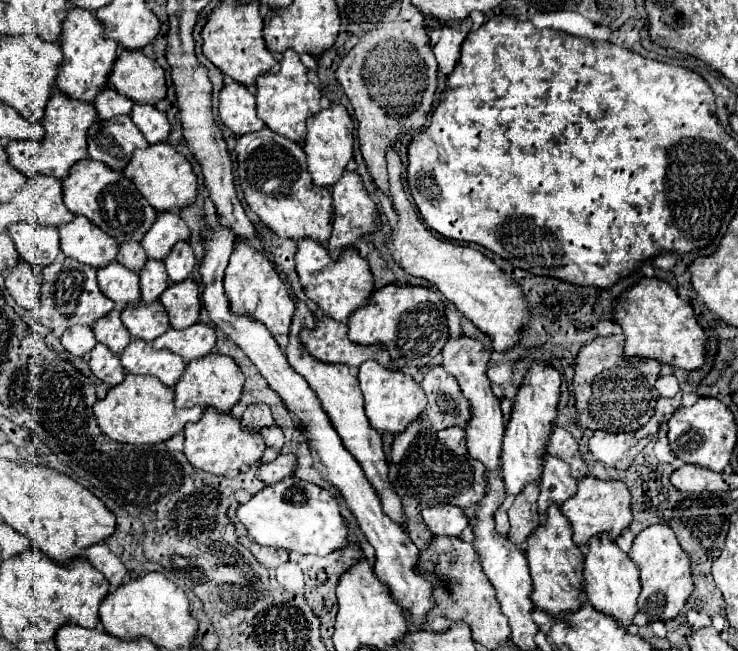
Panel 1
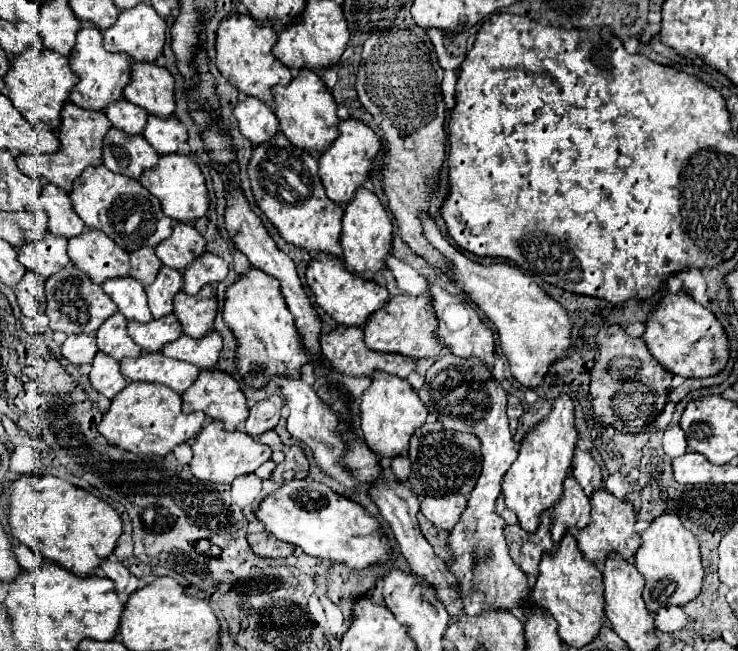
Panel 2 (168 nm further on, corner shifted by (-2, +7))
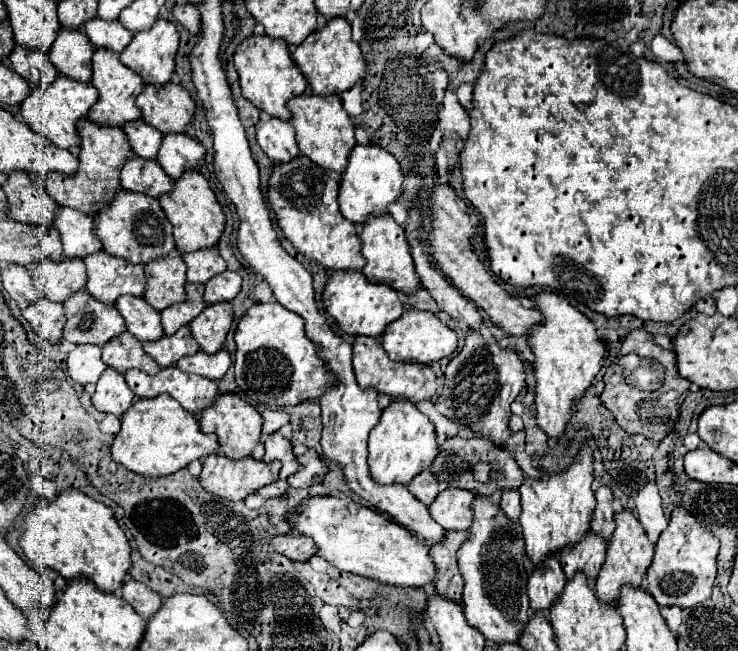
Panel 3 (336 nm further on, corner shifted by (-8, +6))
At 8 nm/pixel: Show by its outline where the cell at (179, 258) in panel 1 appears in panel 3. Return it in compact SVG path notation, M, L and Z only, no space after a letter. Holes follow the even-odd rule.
M226 270L224 274L218 274L212 278L212 282L204 284L204 302L220 302L220 300L232 300L240 292L242 278L236 272Z

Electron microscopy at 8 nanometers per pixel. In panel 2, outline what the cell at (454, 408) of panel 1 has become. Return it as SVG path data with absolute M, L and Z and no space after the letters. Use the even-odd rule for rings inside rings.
M448 353L428 369L426 383L418 395L428 411L438 417L444 429L468 431L482 441L484 467L480 479L470 493L468 507L448 537L450 549L454 553L454 565L450 565L450 571L458 577L458 585L462 585L466 615L482 615L488 609L512 611L528 607L532 593L528 577L510 559L504 539L506 523L496 513L496 499L502 491L502 477L518 455L518 451L514 451L514 441L506 417L506 391L498 385L492 371L480 359L464 359ZM482 549L494 549L494 561L490 561L486 569L478 569L478 557L482 557Z

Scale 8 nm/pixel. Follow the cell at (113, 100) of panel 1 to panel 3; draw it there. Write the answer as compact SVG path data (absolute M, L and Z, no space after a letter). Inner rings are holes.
M136 120L136 122L126 122L122 126L122 130L126 132L132 150L142 156L142 158L156 158L156 152L160 148L160 140L162 134L148 126L144 120Z

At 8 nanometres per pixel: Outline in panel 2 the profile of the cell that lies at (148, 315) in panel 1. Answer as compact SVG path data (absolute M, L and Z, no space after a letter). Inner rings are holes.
M166 315L162 319L152 321L150 325L134 325L128 323L128 333L136 345L146 353L158 353L164 345L176 341L182 335L182 325L176 315Z

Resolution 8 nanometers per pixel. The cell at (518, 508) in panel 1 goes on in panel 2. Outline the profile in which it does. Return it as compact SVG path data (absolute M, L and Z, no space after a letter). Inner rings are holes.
M552 513L542 515L542 529L538 533L526 533L520 525L508 525L504 529L510 557L514 563L532 577L538 577L538 563L544 553L554 551L554 543L550 537L550 527L552 527Z

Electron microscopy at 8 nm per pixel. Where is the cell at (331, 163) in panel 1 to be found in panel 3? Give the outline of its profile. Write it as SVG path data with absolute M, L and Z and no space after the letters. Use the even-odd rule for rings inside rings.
M356 144L350 150L348 166L340 176L340 194L338 204L340 212L346 220L362 224L368 214L384 214L388 212L388 204L396 200L396 196L402 192L402 166L400 162L382 146L378 144Z

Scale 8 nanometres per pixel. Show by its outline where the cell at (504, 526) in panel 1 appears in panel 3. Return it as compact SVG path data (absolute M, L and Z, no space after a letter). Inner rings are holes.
M504 490L504 492L502 492L500 508L504 510L504 514L506 514L510 520L516 522L518 516L520 516L520 494L518 494L518 490Z

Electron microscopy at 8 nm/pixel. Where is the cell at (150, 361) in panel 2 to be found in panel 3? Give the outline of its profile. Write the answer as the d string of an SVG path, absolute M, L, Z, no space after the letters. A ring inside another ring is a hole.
M166 366L154 376L132 368L124 372L124 378L136 396L152 398L168 392L182 404L182 408L192 414L198 414L206 406L210 406L214 396L218 394L218 386L212 380L200 378L198 374L188 374L178 366Z

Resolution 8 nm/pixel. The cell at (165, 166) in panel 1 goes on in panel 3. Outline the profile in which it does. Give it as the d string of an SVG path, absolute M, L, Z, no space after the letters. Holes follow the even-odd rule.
M186 170L180 176L180 182L174 182L172 190L168 194L160 196L160 206L166 212L166 218L174 226L176 250L180 254L216 246L216 242L224 230L226 218L224 218L224 212L218 204L218 200L216 200L216 194L210 190L206 178L198 170Z

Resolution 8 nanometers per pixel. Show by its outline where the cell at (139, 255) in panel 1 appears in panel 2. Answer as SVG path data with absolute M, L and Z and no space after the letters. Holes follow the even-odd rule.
M140 249L130 253L130 277L138 279L142 287L152 285L160 269L162 269L162 261L156 257L154 249Z

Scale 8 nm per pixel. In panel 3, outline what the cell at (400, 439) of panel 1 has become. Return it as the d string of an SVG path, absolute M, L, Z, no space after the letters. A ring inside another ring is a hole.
M430 470L420 472L412 482L408 482L406 488L424 504L432 504L432 500L440 494L440 482Z

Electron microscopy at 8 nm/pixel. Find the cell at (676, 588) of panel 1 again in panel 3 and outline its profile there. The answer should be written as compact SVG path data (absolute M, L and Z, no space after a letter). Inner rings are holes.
M674 508L668 528L656 542L656 554L648 566L648 590L660 606L692 608L710 598L716 578L716 556L720 542L684 508Z

